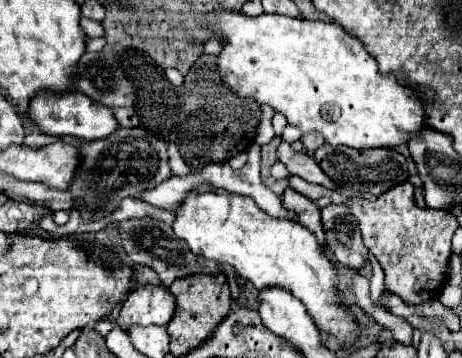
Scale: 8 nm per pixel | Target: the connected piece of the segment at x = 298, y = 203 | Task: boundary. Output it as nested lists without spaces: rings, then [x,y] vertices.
[[[287,188],[283,192],[283,204],[289,210],[297,212],[299,224],[305,226],[307,230],[311,230],[319,238],[319,244],[325,244],[325,232],[323,232],[323,226],[321,226],[321,210],[319,210],[315,200],[309,200],[307,196],[299,194],[293,188]]]

